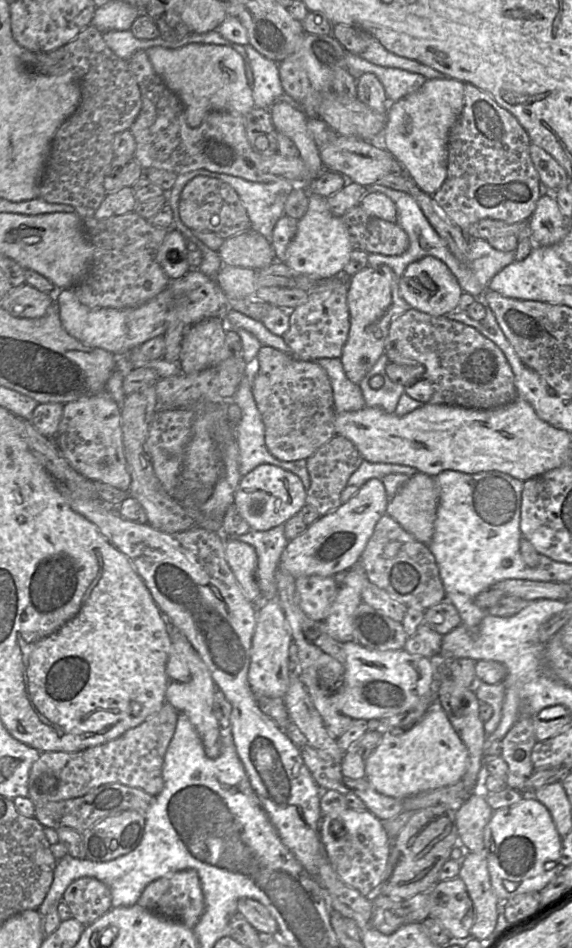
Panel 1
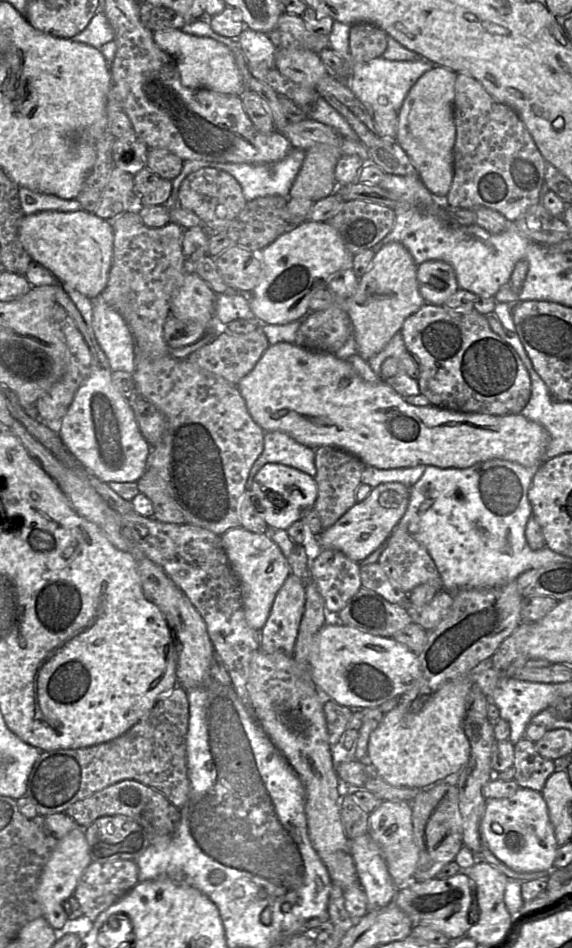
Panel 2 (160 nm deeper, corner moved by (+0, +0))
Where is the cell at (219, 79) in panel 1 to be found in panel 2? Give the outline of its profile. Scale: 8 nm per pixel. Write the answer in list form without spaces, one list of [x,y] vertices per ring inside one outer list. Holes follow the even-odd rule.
[[[179,29],[154,33],[155,43],[176,60],[181,83],[191,89],[206,88],[223,94],[242,96],[247,90],[236,64],[233,52],[223,43],[207,37],[198,37]]]

